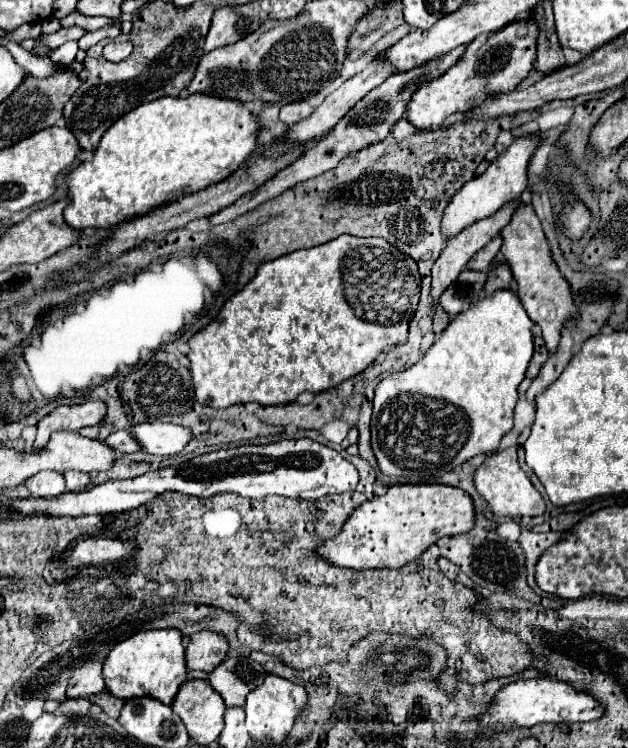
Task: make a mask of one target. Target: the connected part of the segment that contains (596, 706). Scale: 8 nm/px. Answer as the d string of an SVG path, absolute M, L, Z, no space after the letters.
M542 677L542 679L518 679L500 693L496 693L486 715L480 717L484 727L490 729L510 729L510 727L534 727L538 723L574 723L574 721L594 721L602 717L602 705L588 693L578 693L564 681Z

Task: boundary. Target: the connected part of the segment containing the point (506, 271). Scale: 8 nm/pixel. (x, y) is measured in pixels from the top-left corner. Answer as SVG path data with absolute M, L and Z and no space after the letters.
M500 263L500 265L494 265L494 269L490 269L486 273L488 281L484 285L484 293L486 295L492 295L494 291L498 289L508 289L512 287L512 273L510 273L510 267L508 263Z

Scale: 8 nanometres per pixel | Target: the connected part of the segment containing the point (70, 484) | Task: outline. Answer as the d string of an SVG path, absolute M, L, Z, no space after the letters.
M68 471L68 473L64 473L64 477L66 477L68 491L82 491L92 483L92 477L82 471Z

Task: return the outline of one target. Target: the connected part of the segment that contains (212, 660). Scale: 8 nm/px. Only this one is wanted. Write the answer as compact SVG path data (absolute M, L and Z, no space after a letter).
M200 631L190 635L186 645L186 667L210 673L226 659L228 643L224 635L212 631Z

